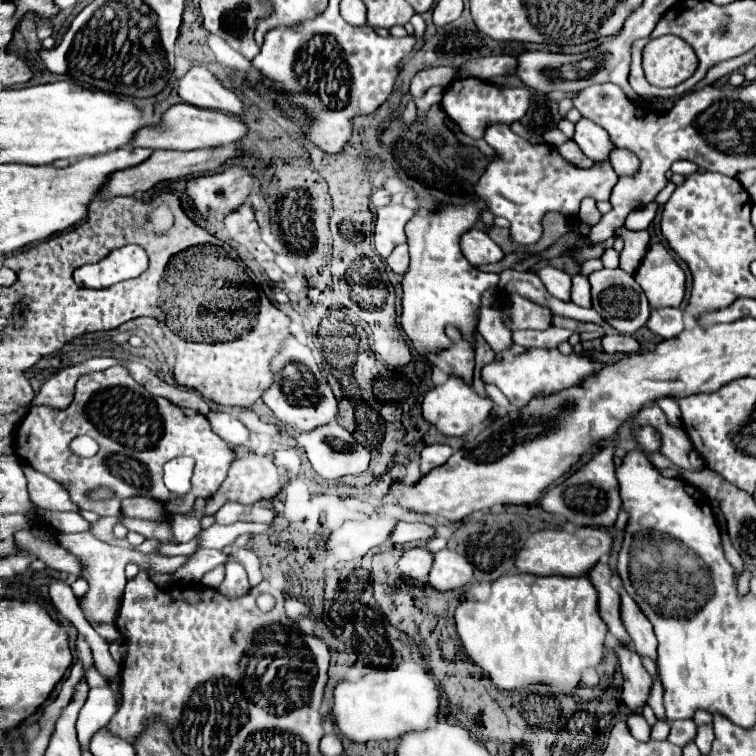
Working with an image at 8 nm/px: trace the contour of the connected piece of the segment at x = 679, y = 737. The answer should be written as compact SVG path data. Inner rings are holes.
M674 720L670 722L670 734L668 740L676 746L684 746L686 742L694 740L696 736L696 724L692 720Z

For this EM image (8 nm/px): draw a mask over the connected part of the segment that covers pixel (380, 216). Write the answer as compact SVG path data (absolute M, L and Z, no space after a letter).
M398 204L398 206L384 206L376 210L376 228L374 228L374 242L380 256L388 256L398 244L406 242L404 226L412 218L412 210Z

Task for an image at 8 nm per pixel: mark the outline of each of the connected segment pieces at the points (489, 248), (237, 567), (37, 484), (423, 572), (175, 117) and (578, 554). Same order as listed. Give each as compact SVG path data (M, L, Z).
M478 228L468 230L462 236L460 246L462 246L462 254L466 256L466 260L472 266L492 264L492 262L498 262L504 256L502 248L484 230L478 230Z
M228 562L226 564L226 578L224 582L218 586L218 590L228 596L230 600L244 596L250 590L250 582L246 576L246 570L242 568L242 564L238 562Z
M22 462L24 474L28 478L28 492L30 492L30 500L46 510L78 510L78 506L70 504L70 496L64 490L62 484L50 480L48 476L36 472L34 468L30 468L26 462Z
M412 548L406 550L400 560L398 560L398 570L402 578L412 578L412 580L426 580L430 568L432 568L432 554L424 548Z
M174 104L170 106L158 124L152 128L140 128L132 138L132 148L168 148L168 150L198 150L198 148L214 148L222 144L230 144L240 140L246 134L246 126L240 118L228 116L224 112L212 112L206 108L196 108L190 104Z
M578 528L574 534L564 530L540 530L534 532L526 544L516 554L516 568L524 574L534 576L548 576L548 574L562 574L562 576L584 576L590 566L598 560L608 556L612 544L612 536L598 528Z

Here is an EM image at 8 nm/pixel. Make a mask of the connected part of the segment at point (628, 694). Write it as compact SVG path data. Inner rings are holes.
M618 644L616 646L616 656L618 656L620 672L622 672L622 678L624 678L622 700L626 702L626 706L630 710L634 710L634 712L642 710L642 706L646 704L646 696L648 696L652 678L644 670L642 658L632 646Z

